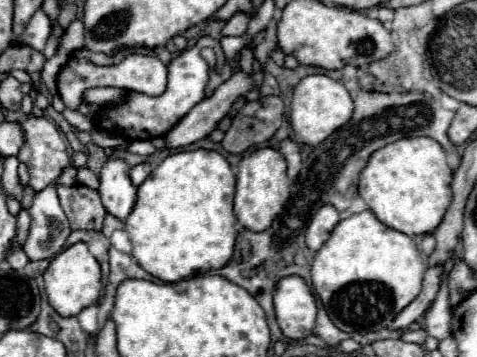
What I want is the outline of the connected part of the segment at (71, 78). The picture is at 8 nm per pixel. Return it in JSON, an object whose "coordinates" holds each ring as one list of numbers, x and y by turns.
{"coordinates":[[136,53,128,55,118,65,110,65,110,67,100,67,84,57,70,55,70,59,62,65,62,69,58,73,58,93,64,99,66,107,76,111,78,105,82,103,84,91,92,89,92,87,118,87,118,89,138,91,138,93,146,93,146,95,162,95,166,89,166,65,158,57,136,55]]}

